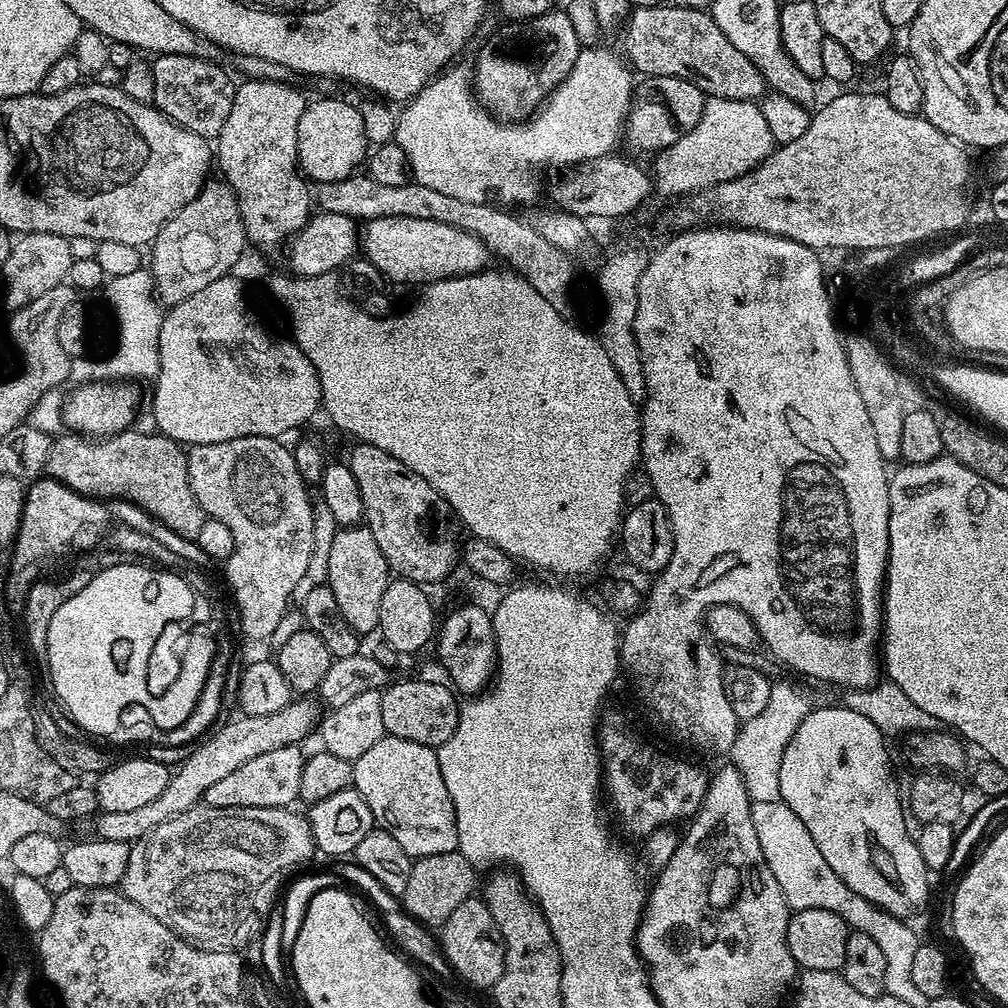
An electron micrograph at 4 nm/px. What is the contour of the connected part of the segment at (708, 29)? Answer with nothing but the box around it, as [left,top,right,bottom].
[620,2,766,101]

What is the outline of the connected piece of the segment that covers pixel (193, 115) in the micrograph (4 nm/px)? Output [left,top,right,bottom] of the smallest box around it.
[151,54,236,138]

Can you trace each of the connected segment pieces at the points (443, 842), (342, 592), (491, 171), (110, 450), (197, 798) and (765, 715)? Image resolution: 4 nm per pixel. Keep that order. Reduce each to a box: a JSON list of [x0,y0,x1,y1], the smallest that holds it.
[[352,734,457,858],[326,526,390,634],[394,47,634,206],[47,430,234,561],[94,698,317,845],[730,680,810,805]]

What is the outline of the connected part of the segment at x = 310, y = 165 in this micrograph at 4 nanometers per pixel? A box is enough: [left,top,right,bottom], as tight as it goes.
[296,100,370,184]

